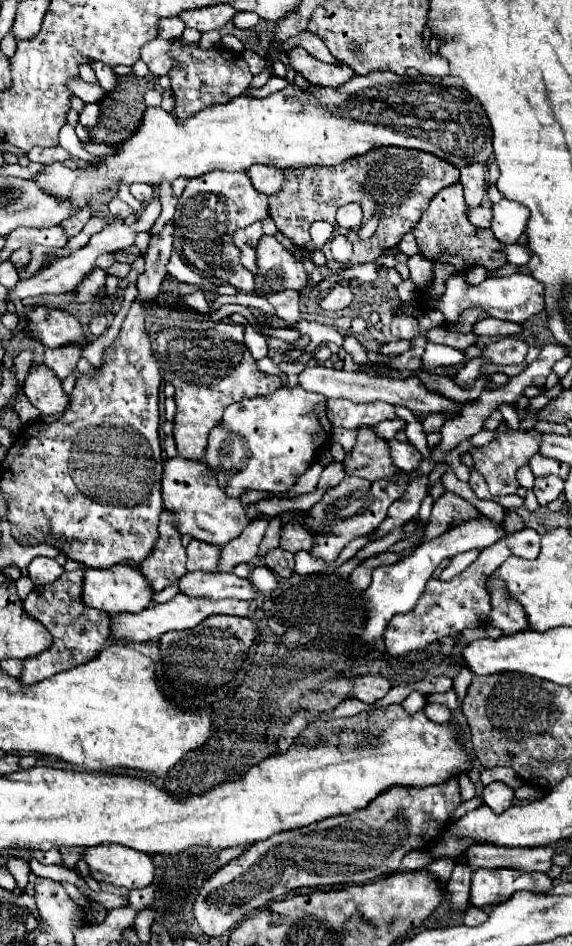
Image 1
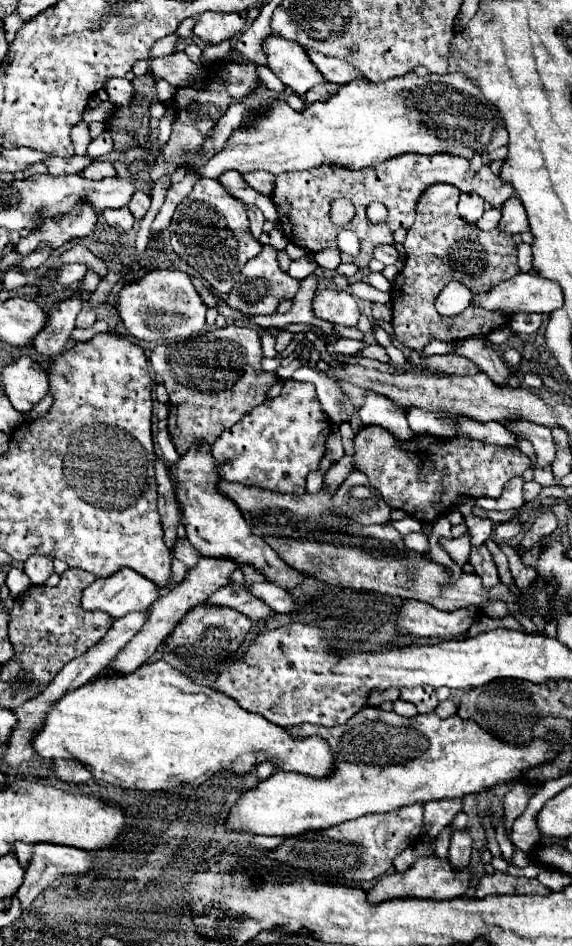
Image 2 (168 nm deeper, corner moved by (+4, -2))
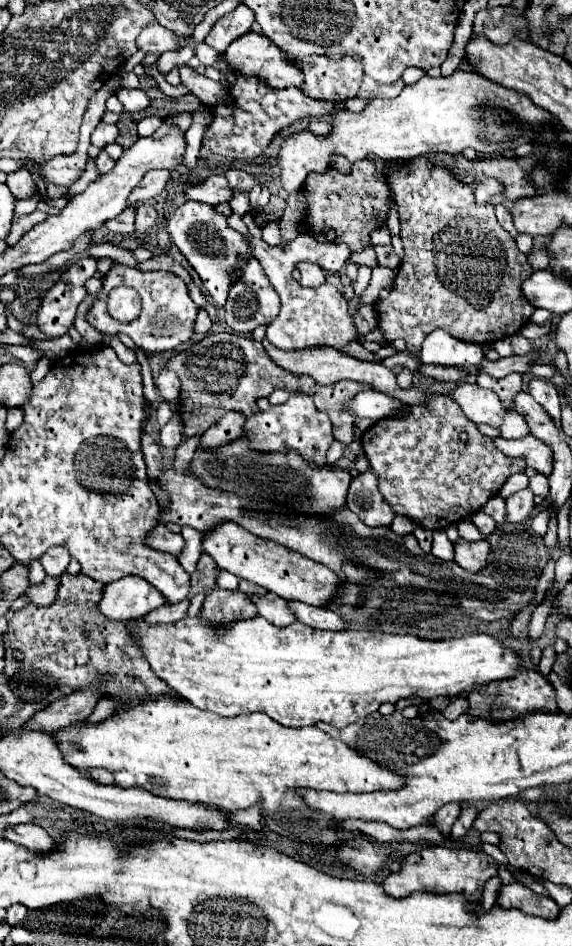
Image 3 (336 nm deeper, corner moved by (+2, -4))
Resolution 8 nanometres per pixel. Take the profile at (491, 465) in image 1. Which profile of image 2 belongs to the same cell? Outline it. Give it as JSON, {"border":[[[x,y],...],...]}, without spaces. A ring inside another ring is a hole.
{"border":[[[363,426],[353,438],[353,464],[355,470],[365,472],[371,486],[381,492],[383,500],[391,508],[401,508],[409,516],[417,518],[419,522],[433,522],[437,516],[449,512],[451,510],[449,506],[457,504],[459,496],[499,498],[505,482],[511,480],[513,476],[521,476],[531,466],[531,460],[515,446],[485,444],[485,442],[469,440],[465,436],[455,436],[455,438],[415,436],[407,442],[401,442],[381,426]]]}

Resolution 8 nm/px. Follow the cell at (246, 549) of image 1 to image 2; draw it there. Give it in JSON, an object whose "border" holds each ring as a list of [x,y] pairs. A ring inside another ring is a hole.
{"border":[[[203,556],[199,560],[199,564],[187,572],[185,580],[171,588],[167,594],[159,596],[155,600],[155,604],[147,610],[149,612],[149,618],[145,622],[145,626],[141,628],[141,632],[117,654],[117,658],[111,662],[111,666],[105,670],[105,672],[119,672],[119,674],[129,674],[133,672],[135,668],[139,668],[151,654],[155,654],[157,646],[173,632],[173,628],[177,626],[177,622],[191,610],[195,608],[197,604],[201,604],[207,596],[211,596],[215,590],[219,590],[223,584],[229,582],[229,576],[239,568],[239,564],[235,564],[233,560],[227,560],[227,558],[211,558],[211,556]]]}

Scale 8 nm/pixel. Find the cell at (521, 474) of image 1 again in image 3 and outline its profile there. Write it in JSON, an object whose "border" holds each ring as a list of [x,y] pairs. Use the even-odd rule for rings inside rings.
{"border":[[[493,496],[485,506],[483,512],[489,514],[491,518],[495,518],[495,522],[503,524],[505,522],[505,500],[501,496]]]}

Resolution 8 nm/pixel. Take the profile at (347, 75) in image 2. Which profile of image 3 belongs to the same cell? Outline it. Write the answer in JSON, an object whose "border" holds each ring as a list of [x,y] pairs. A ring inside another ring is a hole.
{"border":[[[363,76],[363,82],[361,82],[361,92],[359,92],[359,98],[395,98],[401,90],[403,90],[405,82],[395,82],[393,86],[385,86],[385,84],[379,84],[379,82],[373,82],[373,78],[369,76]]]}

